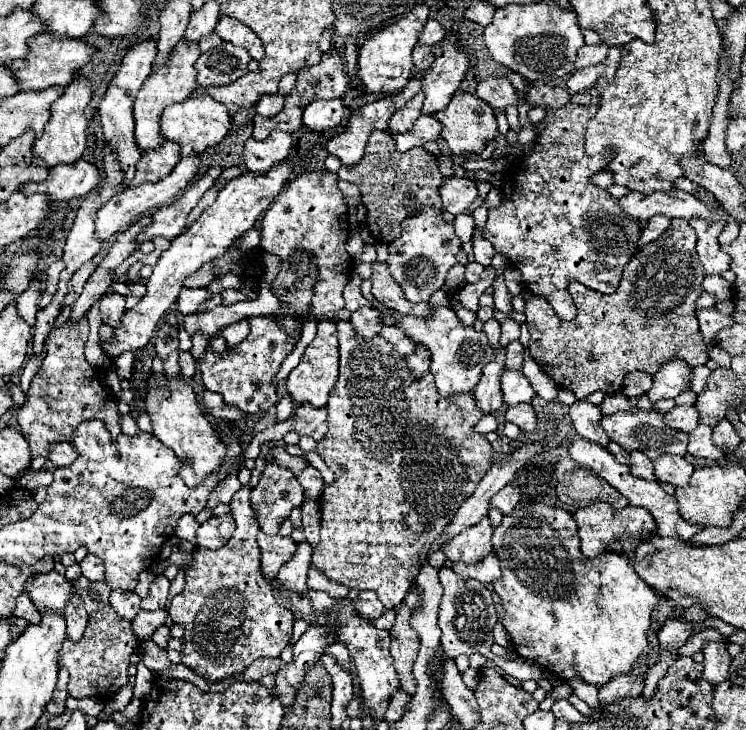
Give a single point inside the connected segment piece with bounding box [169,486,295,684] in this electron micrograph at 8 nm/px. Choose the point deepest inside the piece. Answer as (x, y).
(230, 617)

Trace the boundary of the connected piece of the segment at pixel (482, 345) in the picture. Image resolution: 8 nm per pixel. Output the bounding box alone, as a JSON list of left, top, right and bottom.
[395,308,495,398]

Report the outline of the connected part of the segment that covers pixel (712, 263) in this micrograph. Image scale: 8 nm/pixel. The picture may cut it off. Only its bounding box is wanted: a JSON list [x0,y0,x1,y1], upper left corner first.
[689,218,729,274]

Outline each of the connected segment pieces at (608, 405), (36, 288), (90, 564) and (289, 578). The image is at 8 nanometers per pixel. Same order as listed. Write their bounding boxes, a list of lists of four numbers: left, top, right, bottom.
[[601,394,633,414],[17,280,41,326],[81,554,105,582],[277,542,313,594]]

